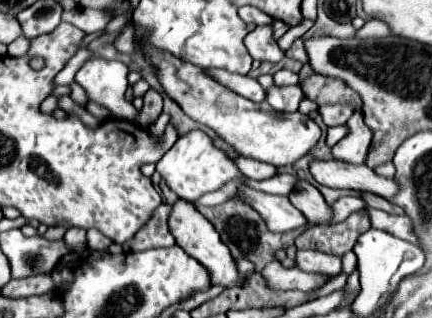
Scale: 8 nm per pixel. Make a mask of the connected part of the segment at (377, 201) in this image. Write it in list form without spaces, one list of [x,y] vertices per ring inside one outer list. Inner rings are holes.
[[[360,193],[360,197],[364,199],[366,207],[370,207],[370,209],[380,209],[380,211],[386,211],[386,213],[396,213],[396,215],[404,213],[400,207],[392,205],[390,201],[386,201],[386,199],[382,199],[382,197],[374,195],[374,193]]]

